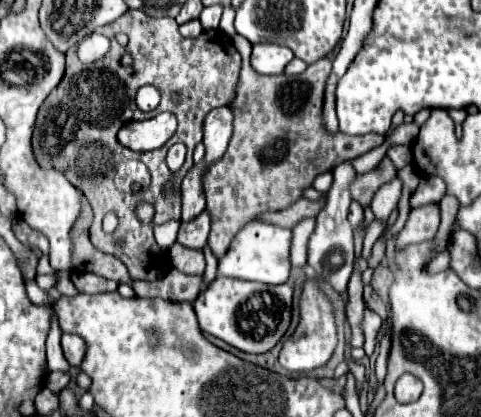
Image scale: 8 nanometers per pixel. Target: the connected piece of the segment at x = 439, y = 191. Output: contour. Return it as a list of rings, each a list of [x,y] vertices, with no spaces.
[[[422,178],[418,190],[410,198],[410,206],[418,208],[424,204],[438,204],[446,192],[446,186],[440,178]]]

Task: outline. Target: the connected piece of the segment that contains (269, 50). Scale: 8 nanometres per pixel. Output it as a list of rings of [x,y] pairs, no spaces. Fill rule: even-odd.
[[[256,44],[252,50],[252,68],[258,74],[282,74],[294,58],[292,50],[280,44]]]

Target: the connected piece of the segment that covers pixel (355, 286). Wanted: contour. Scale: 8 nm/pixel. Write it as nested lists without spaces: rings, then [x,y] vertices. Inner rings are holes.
[[[353,273],[347,287],[348,302],[346,304],[346,315],[352,332],[350,346],[353,348],[362,348],[364,344],[361,322],[364,315],[365,303],[363,300],[364,284],[361,276],[360,273]]]

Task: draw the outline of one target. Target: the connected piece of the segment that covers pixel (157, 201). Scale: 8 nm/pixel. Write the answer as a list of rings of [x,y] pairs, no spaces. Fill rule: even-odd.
[[[128,10],[112,24],[102,26],[98,32],[112,40],[110,52],[106,58],[94,64],[82,64],[76,56],[76,48],[66,52],[66,74],[60,86],[56,86],[54,96],[50,94],[40,106],[32,148],[42,168],[54,166],[66,174],[66,178],[88,198],[94,210],[90,242],[98,250],[120,258],[134,280],[158,280],[168,272],[168,260],[166,252],[152,238],[152,226],[164,224],[168,220],[180,220],[180,182],[192,168],[192,152],[196,144],[204,138],[202,124],[208,110],[228,106],[236,98],[234,94],[240,74],[240,54],[222,30],[204,30],[198,38],[184,38],[178,32],[178,22],[174,18],[154,18],[142,10]],[[118,34],[128,36],[128,48],[116,40]],[[126,50],[134,58],[134,64],[128,68],[120,64],[120,58]],[[144,84],[156,86],[162,94],[162,102],[152,112],[142,112],[134,102],[136,90]],[[170,92],[182,94],[182,102],[178,106],[172,104]],[[162,110],[168,110],[178,118],[176,134],[162,148],[152,152],[132,152],[118,142],[116,134],[126,122],[154,118]],[[176,142],[184,142],[188,154],[184,166],[172,174],[166,166],[166,152]],[[128,158],[144,162],[152,174],[150,188],[140,196],[140,202],[154,206],[152,224],[142,224],[136,218],[136,206],[140,204],[136,202],[136,196],[120,192],[114,184],[116,166]],[[168,180],[174,180],[176,188],[176,194],[170,198],[162,192],[162,184]],[[106,212],[114,212],[120,220],[114,236],[102,230],[102,218]]]

